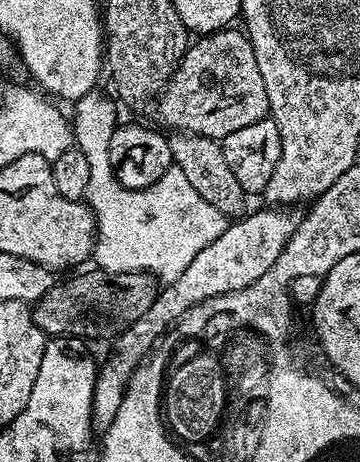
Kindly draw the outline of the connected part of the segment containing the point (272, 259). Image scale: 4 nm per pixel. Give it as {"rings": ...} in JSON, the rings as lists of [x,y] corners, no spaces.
{"rings":[[[289,208],[265,209],[269,210],[257,210],[254,214],[249,212],[230,221],[226,225],[223,236],[215,236],[215,240],[211,240],[211,244],[207,244],[207,248],[203,248],[203,252],[199,252],[199,256],[195,256],[195,260],[191,260],[191,264],[187,264],[187,268],[183,272],[183,276],[179,276],[179,280],[162,285],[157,291],[157,299],[151,304],[151,308],[147,308],[147,312],[143,312],[143,316],[139,316],[139,320],[135,320],[135,324],[131,324],[131,328],[127,328],[122,334],[117,335],[112,343],[112,346],[114,345],[113,355],[106,362],[102,361],[97,368],[97,393],[93,400],[94,427],[108,428],[113,423],[115,412],[119,412],[121,397],[125,395],[125,385],[129,383],[129,377],[145,361],[162,335],[173,327],[189,309],[199,305],[203,300],[223,296],[227,292],[235,292],[240,295],[243,288],[255,284],[255,280],[259,280],[259,276],[263,276],[263,272],[267,272],[279,260],[280,253],[287,248],[287,244],[297,228],[299,218],[298,215],[293,215],[294,211]]]}

